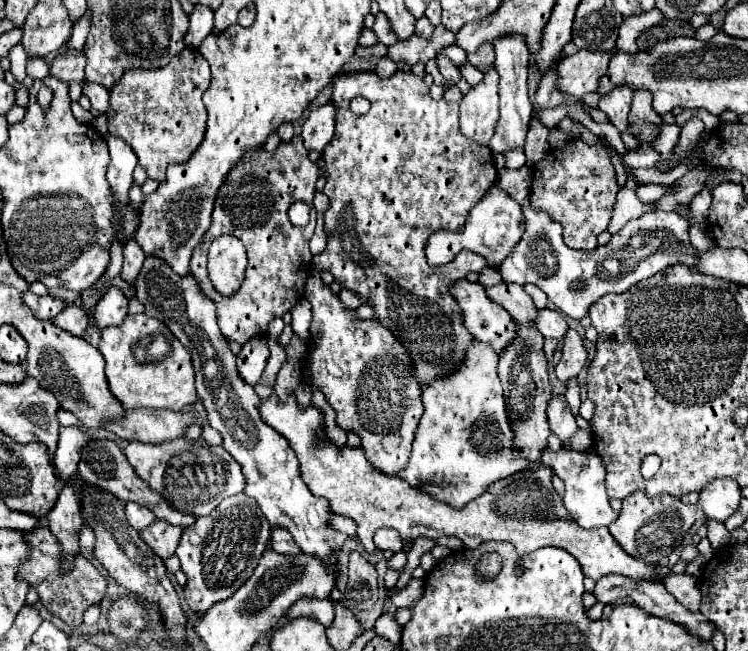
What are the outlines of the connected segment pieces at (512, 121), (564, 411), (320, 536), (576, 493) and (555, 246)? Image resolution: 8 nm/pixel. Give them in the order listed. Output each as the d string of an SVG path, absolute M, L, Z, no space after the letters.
M510 34L510 38L500 38L494 42L496 50L496 72L500 74L500 120L496 124L496 134L490 140L490 150L506 152L512 148L522 148L526 144L528 120L532 116L532 104L528 100L528 50L526 42L518 38L518 34Z
M552 398L550 400L548 422L550 422L552 434L556 434L562 444L566 444L568 440L572 440L574 434L578 432L576 418L572 416L570 406L568 406L568 402L564 398Z
M146 256L144 266L134 282L136 298L144 304L146 314L164 322L170 332L190 350L196 372L196 390L208 410L208 424L222 434L222 448L236 458L246 476L244 492L252 496L266 514L270 526L286 528L304 554L320 558L334 580L340 578L338 554L346 536L330 526L334 512L326 498L314 496L300 476L300 462L288 440L266 426L258 414L258 394L254 386L238 376L234 354L216 324L216 304L200 290L192 274L178 276L170 264L158 256Z
M546 450L546 454L542 456L542 464L552 466L554 472L562 478L562 482L566 486L564 506L570 512L572 520L578 522L582 528L610 526L618 518L618 512L614 512L612 506L608 504L608 494L606 494L606 486L604 486L606 468L602 464L602 458L598 458L598 454L568 452L568 450L560 450L558 454L552 454Z
M522 206L526 218L526 232L518 246L500 264L504 282L526 284L532 282L542 288L556 304L556 308L574 320L582 320L588 308L604 294L626 292L642 278L650 278L670 264L684 264L690 270L698 270L698 250L690 244L688 222L680 214L672 212L648 212L636 220L630 220L606 246L598 246L590 252L568 248L562 240L562 226L538 214L532 206Z

